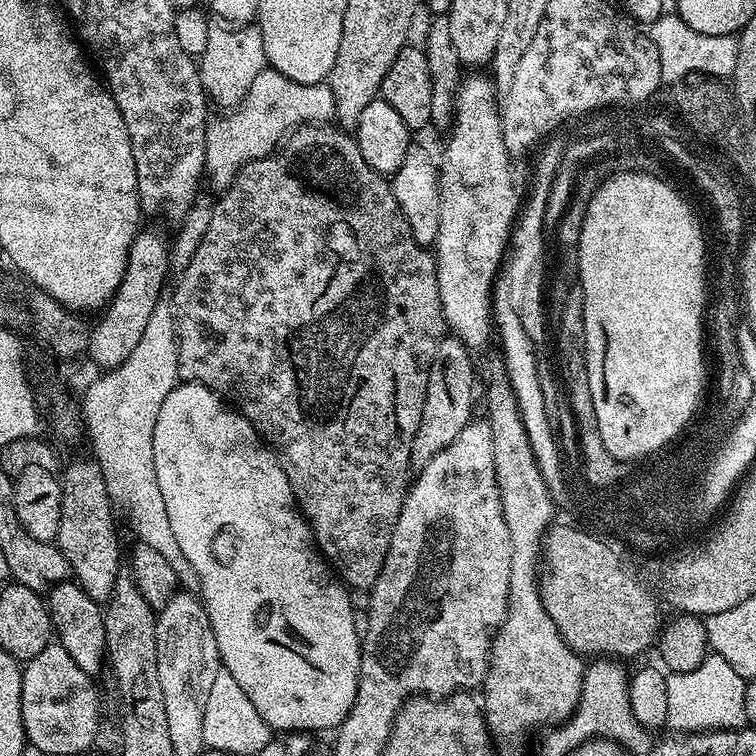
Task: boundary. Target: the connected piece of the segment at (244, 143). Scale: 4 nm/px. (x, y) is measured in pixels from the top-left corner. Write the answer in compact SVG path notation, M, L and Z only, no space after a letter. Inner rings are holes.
M270 67L254 78L244 100L221 120L213 119L206 134L204 175L216 190L232 185L242 166L270 155L293 128L301 124L324 122L333 115L334 94L327 83L303 84L286 78Z

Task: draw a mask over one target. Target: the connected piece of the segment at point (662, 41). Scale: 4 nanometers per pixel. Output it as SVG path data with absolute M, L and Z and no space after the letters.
M676 14L657 16L650 25L650 35L654 46L658 46L660 78L664 82L679 76L688 76L692 72L728 78L731 77L738 60L738 38L735 35L702 34L696 28L688 26L688 23Z

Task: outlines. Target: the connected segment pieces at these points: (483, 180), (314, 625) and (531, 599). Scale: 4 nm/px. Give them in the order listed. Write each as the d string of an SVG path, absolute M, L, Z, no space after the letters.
M468 75L461 79L460 89L456 92L456 110L452 113L452 123L446 132L448 141L444 144L444 157L441 155L438 160L440 209L434 255L445 325L450 329L451 335L457 336L469 350L476 350L480 347L483 349L483 344L494 336L492 294L498 280L496 271L501 271L522 200L521 197L516 197L516 184L512 181L512 168L508 165L510 157L502 138L498 89L487 75Z
M180 382L173 392L166 394L166 402L162 402L162 410L158 410L158 422L154 422L154 470L158 474L158 490L162 490L162 502L166 502L166 514L170 518L170 527L174 529L174 538L182 554L186 554L190 566L198 570L198 595L210 618L214 638L218 642L223 671L232 675L234 682L238 682L238 686L246 694L246 698L250 698L254 710L258 710L258 714L268 723L268 727L277 733L301 731L313 734L312 732L318 731L319 728L339 728L356 697L356 683L360 677L362 632L359 627L356 629L356 612L352 609L351 598L348 597L349 589L337 579L328 561L321 556L320 549L316 547L312 527L301 516L300 509L296 506L290 482L276 458L276 453L260 439L252 423L225 403L217 393L211 392L201 384Z
M485 351L483 353L485 356L478 360L478 384L482 389L482 396L484 392L484 404L488 407L486 419L494 446L494 470L502 498L506 530L510 530L510 590L508 613L504 615L500 629L492 637L492 651L488 654L488 672L484 675L482 685L482 693L484 692L482 707L489 733L499 745L500 743L504 745L506 751L512 752L523 744L528 732L534 731L535 728L544 730L549 726L561 725L575 712L580 705L586 660L561 638L560 631L554 626L550 614L546 614L540 597L538 565L542 560L544 534L553 523L554 503L548 492L549 481L544 480L542 470L538 470L538 462L530 446L530 434L526 434L526 426L518 410L518 398L514 394L514 386L510 386L503 355L499 351L487 352Z

